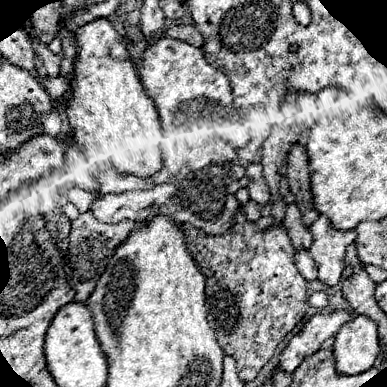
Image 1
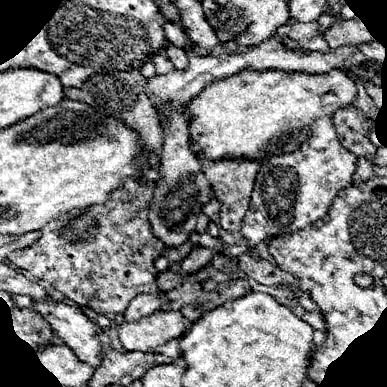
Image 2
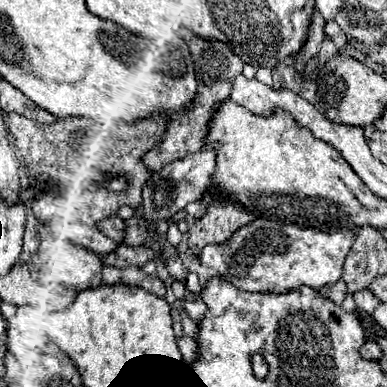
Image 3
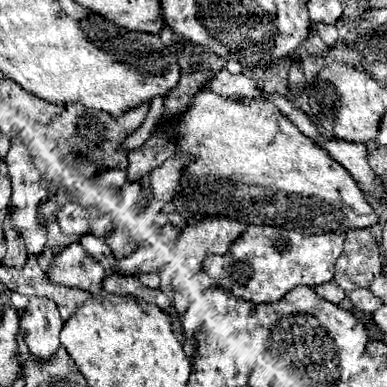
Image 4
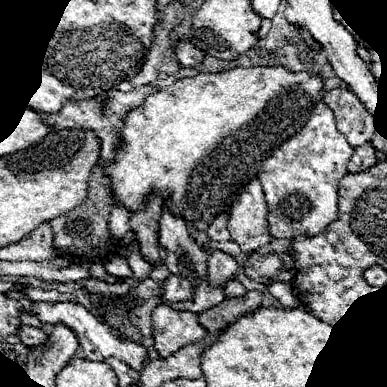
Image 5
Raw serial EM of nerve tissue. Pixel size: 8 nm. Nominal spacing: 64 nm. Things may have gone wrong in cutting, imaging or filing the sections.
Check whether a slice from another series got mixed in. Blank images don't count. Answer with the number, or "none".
none

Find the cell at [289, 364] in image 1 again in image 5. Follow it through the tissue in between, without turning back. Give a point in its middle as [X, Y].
[127, 375]

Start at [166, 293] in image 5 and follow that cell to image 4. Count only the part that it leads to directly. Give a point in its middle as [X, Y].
[122, 245]

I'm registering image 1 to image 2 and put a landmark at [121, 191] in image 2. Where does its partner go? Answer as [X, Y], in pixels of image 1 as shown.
[190, 261]

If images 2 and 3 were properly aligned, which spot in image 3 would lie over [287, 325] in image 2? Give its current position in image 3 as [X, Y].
[166, 342]

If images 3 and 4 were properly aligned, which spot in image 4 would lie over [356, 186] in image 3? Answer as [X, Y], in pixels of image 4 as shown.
[354, 195]

